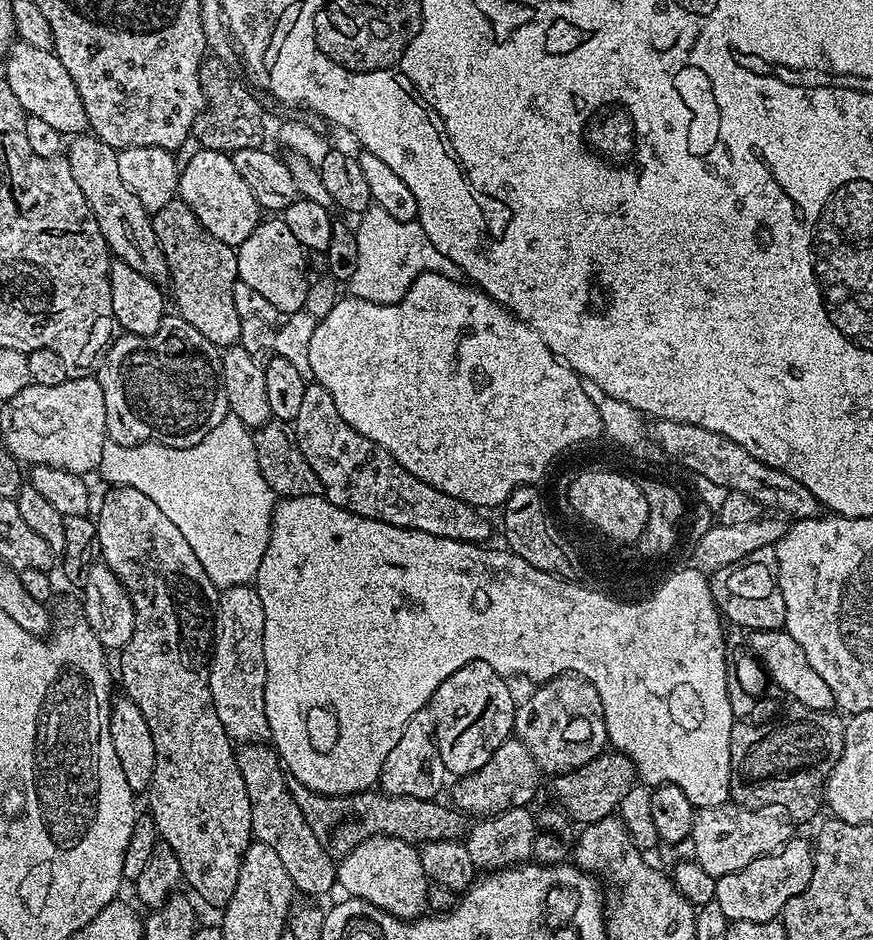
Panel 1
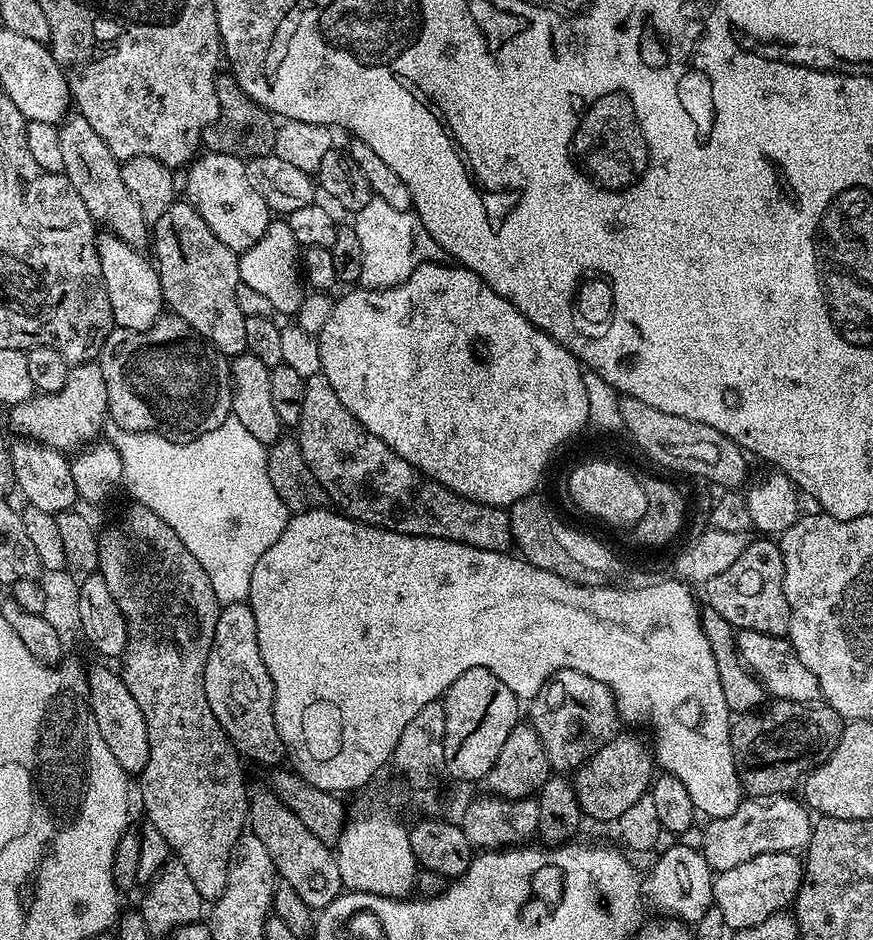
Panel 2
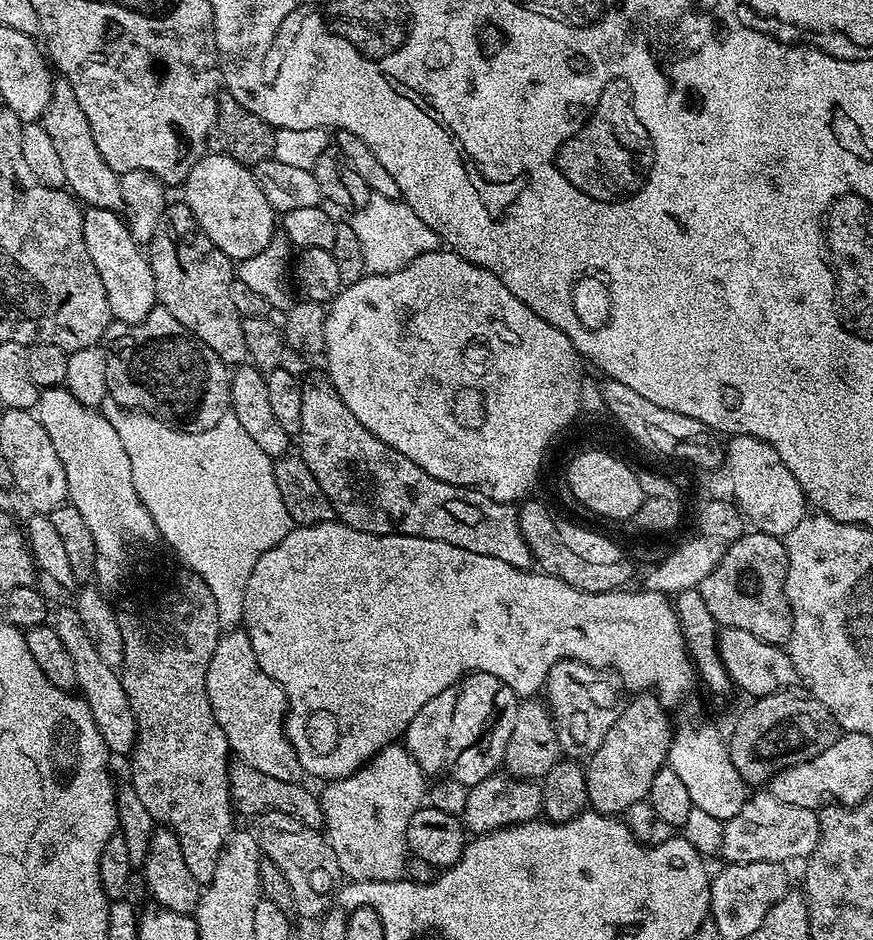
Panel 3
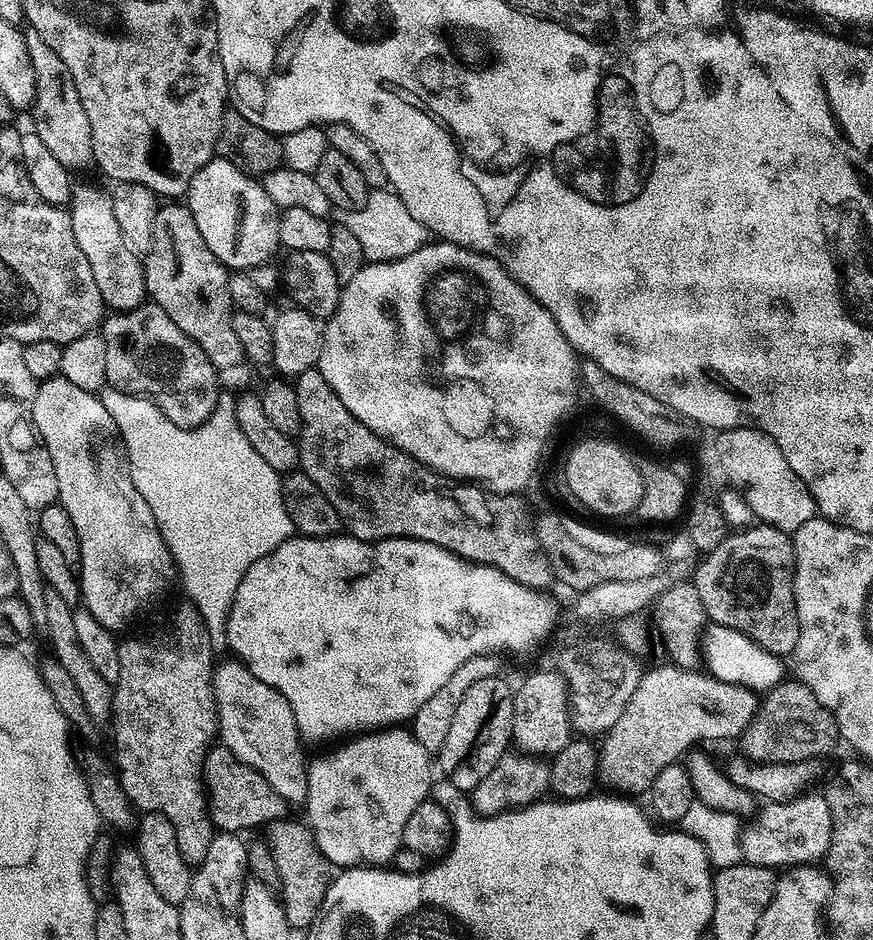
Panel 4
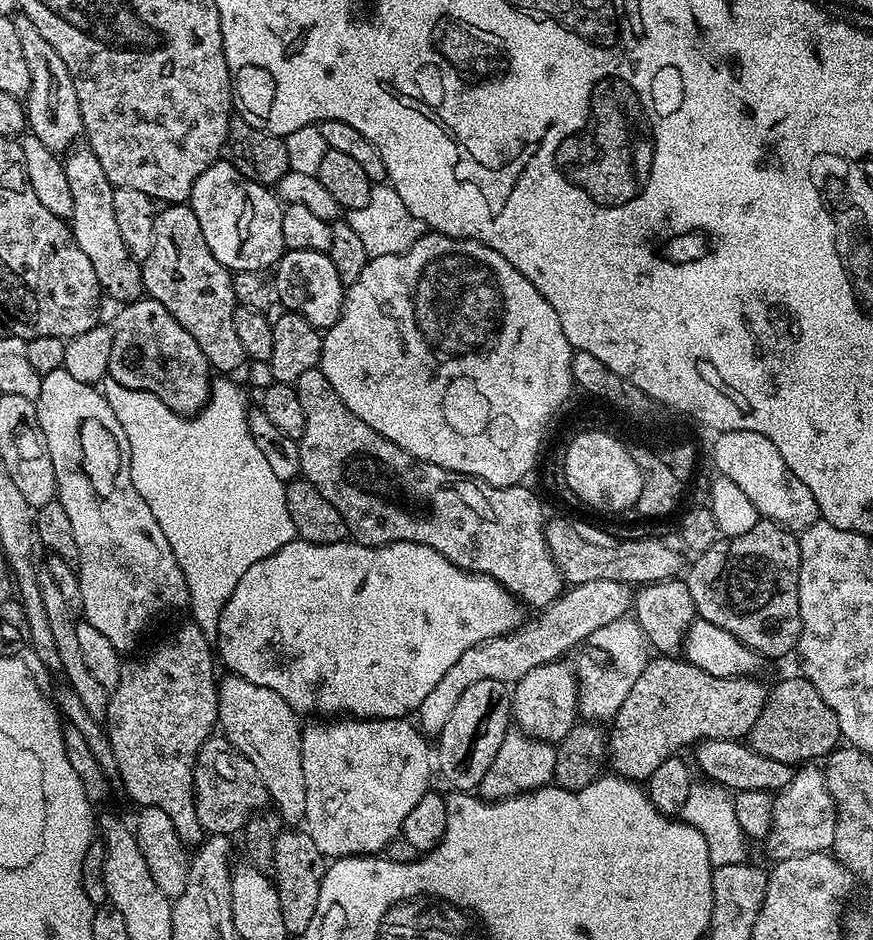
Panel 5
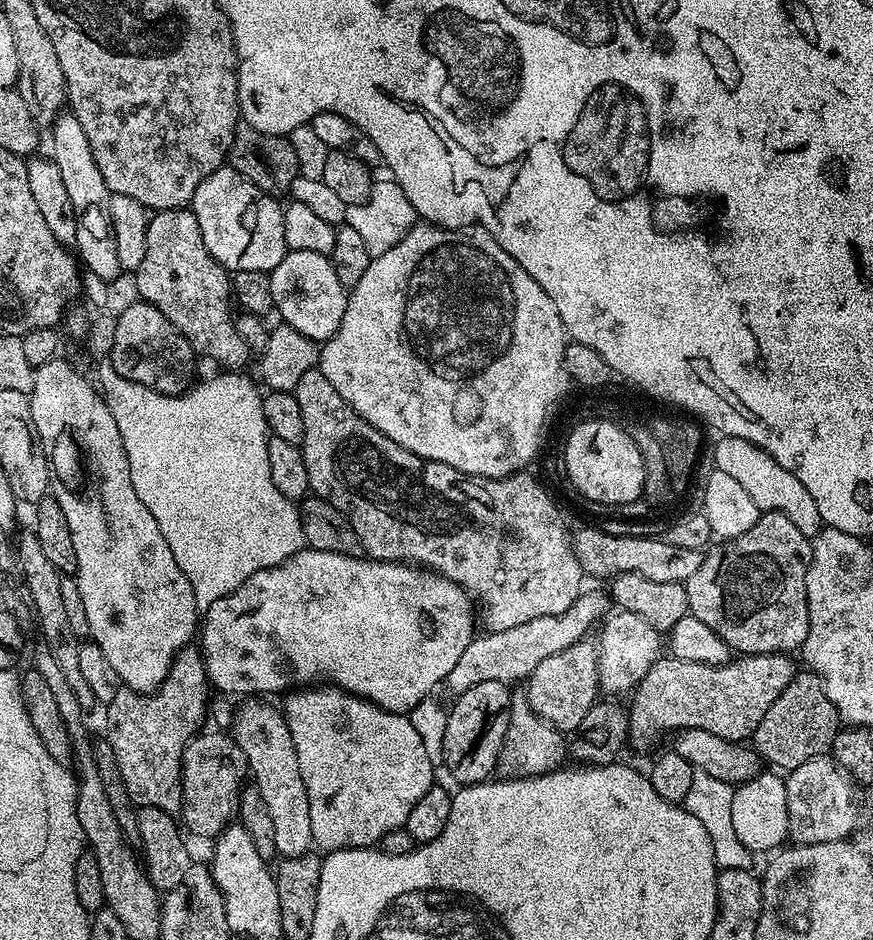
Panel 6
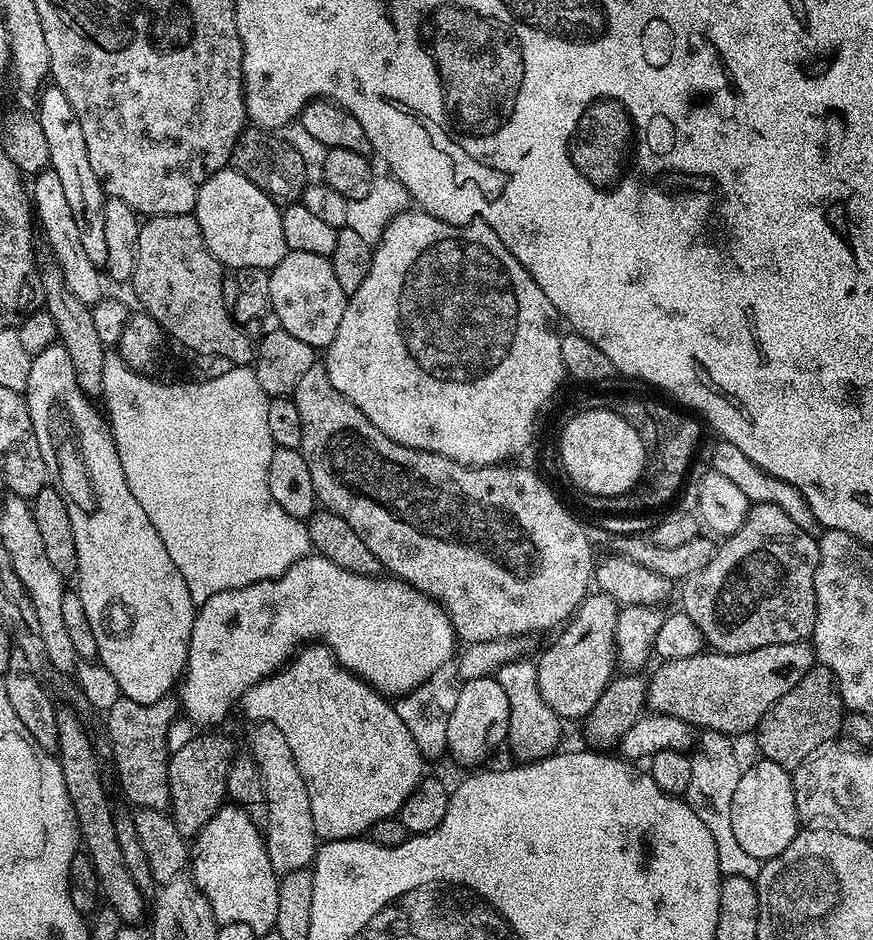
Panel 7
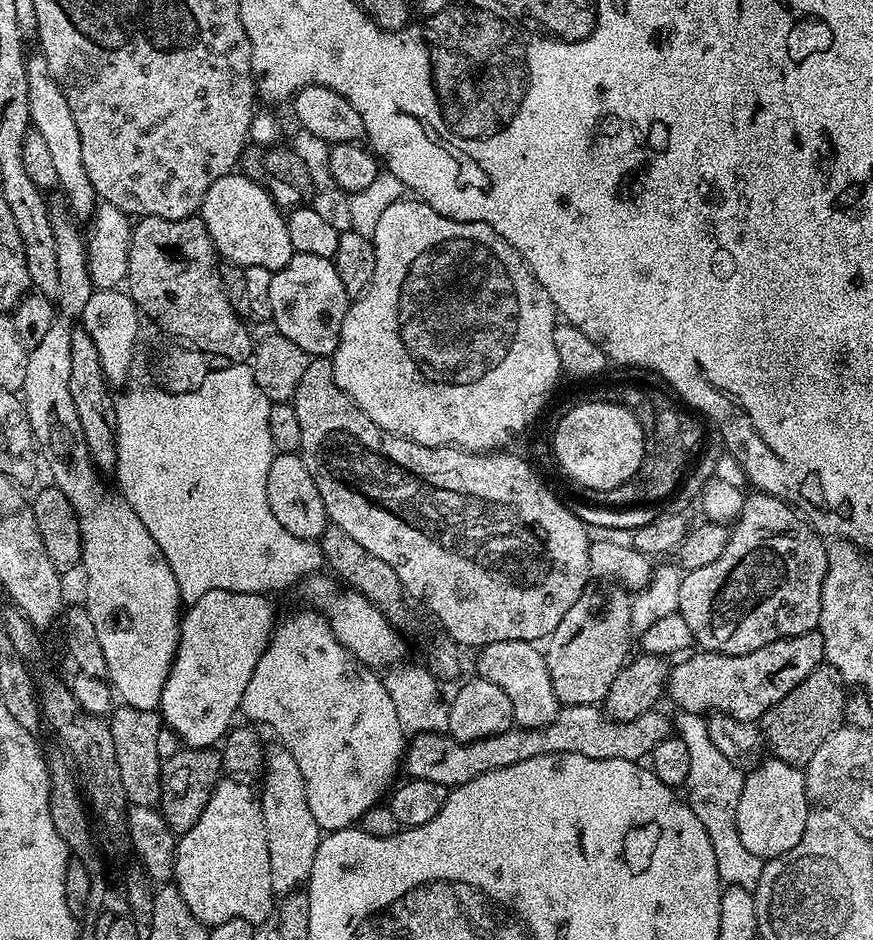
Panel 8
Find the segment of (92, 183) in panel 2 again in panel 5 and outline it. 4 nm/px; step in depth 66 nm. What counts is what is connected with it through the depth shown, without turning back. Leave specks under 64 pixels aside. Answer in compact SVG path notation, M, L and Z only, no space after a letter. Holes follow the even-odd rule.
M23 14L14 19L14 30L18 30L18 42L22 42L22 54L26 57L26 66L30 66L30 90L26 97L26 124L31 135L45 144L50 151L64 154L81 139L84 131L82 110L78 106L78 94L74 91L74 78L66 70L66 62L58 58L58 50L42 38L38 26L30 22Z

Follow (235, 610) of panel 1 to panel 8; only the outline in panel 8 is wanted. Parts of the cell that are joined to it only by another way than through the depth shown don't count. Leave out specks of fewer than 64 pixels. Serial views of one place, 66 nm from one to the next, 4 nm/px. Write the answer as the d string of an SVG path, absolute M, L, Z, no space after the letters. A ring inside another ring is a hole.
M273 743L273 748L267 749L264 758L264 789L259 789L260 809L262 818L266 822L266 842L270 846L270 882L273 893L287 894L303 889L310 878L310 870L314 866L314 854L318 850L322 839L322 830L318 822L314 822L314 814L310 814L310 802L306 802L306 782L302 782L302 770L298 770L298 762L290 750L286 750L283 744Z

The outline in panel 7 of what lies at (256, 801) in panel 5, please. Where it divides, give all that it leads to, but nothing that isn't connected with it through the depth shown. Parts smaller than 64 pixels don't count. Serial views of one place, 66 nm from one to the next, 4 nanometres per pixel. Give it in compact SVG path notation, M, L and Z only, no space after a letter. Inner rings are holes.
M196 736L169 755L170 815L174 826L178 826L178 834L185 838L199 836L202 826L206 826L216 811L224 807L233 759L232 744L224 736Z

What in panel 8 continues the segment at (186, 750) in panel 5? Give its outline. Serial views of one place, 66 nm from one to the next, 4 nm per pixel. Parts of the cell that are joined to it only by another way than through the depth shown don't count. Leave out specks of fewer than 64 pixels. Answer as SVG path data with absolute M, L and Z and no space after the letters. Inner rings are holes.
M123 706L113 707L108 720L110 734L114 738L114 754L118 754L118 771L122 774L122 786L126 790L129 805L156 806L160 803L160 728L159 711L147 712Z

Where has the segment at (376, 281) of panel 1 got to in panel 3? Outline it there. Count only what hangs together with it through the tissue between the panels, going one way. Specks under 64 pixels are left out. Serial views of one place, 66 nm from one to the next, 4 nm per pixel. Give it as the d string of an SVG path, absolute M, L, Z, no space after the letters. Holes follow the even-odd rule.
M373 194L366 206L355 209L351 213L350 223L354 234L358 234L358 242L362 245L362 258L366 258L365 273L377 276L387 272L397 272L406 267L414 258L427 252L439 252L442 241L418 214L403 199L382 198Z

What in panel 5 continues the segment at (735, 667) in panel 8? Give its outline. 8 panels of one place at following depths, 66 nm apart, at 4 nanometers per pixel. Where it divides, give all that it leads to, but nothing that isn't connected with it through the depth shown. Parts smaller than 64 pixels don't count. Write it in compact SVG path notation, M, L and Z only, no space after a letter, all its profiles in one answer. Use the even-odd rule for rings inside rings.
M657 655L638 674L626 702L610 721L608 760L617 776L647 782L666 758L683 753L683 748L701 740L743 741L751 733L758 714L768 701L769 689L752 676L714 678L684 658Z

